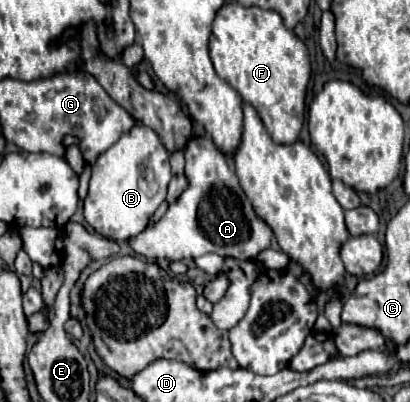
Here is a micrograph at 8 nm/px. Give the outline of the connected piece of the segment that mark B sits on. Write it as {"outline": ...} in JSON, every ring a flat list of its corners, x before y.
{"outline":[[136,124,122,138,102,152,92,166,88,196,84,198,84,218,104,238,126,242,138,236,150,222,154,210,166,200,166,186,172,178,168,152,158,134]]}

